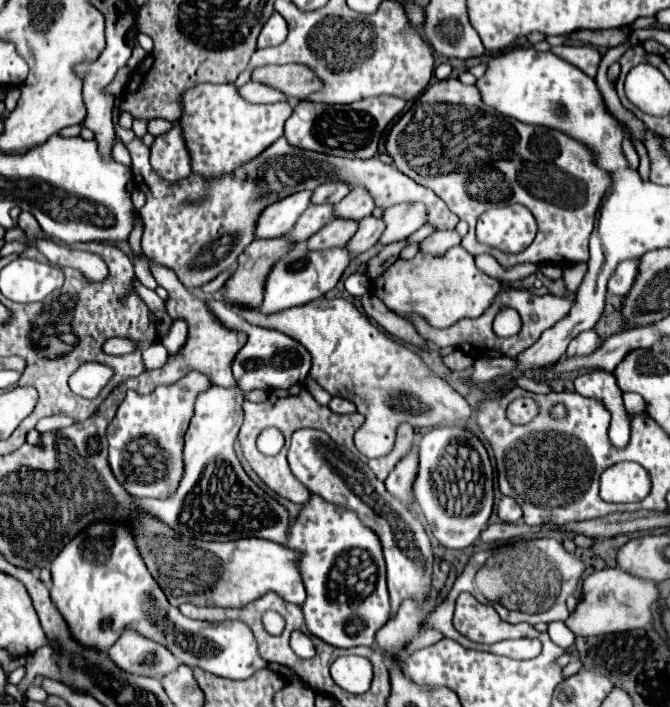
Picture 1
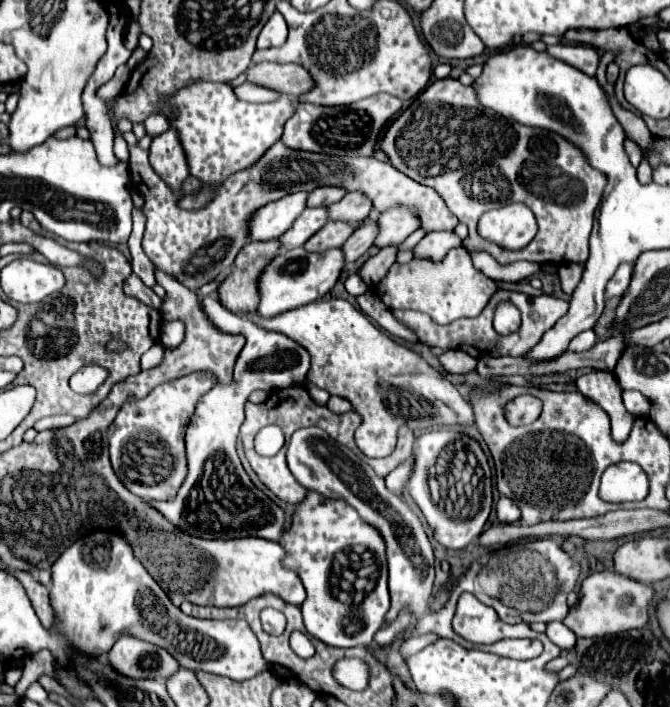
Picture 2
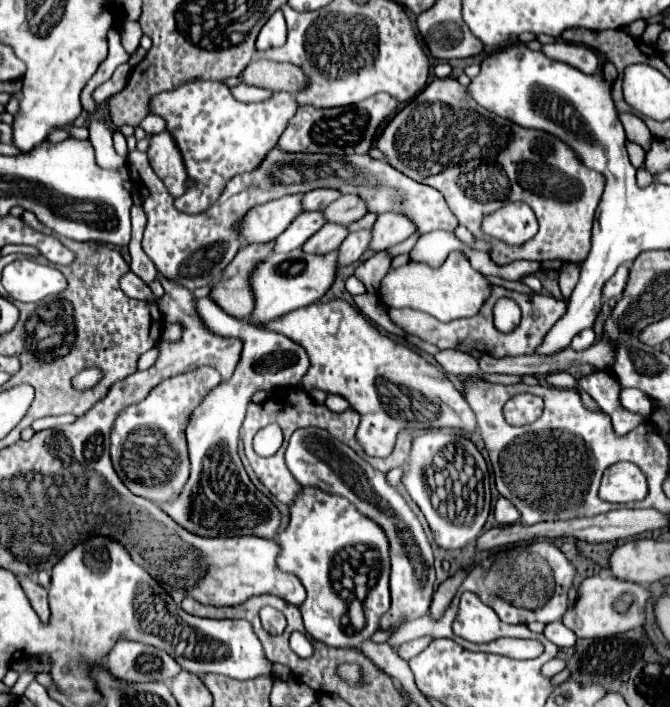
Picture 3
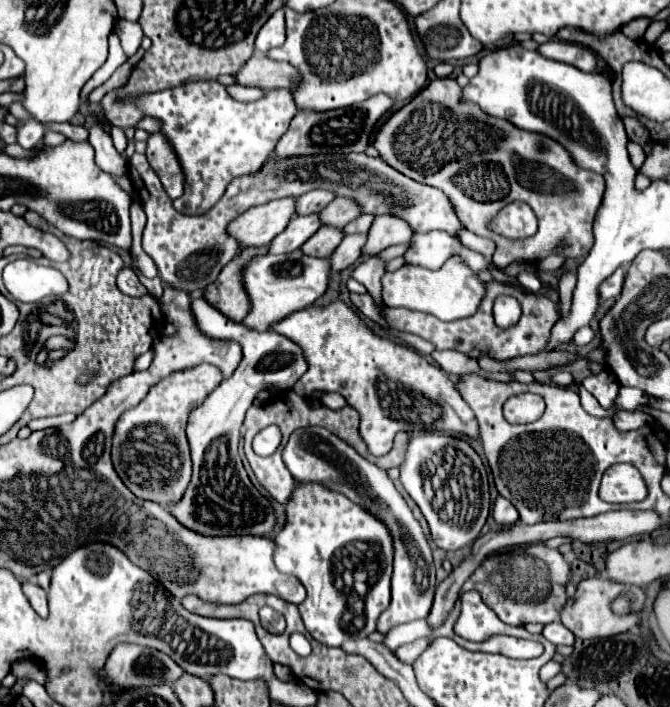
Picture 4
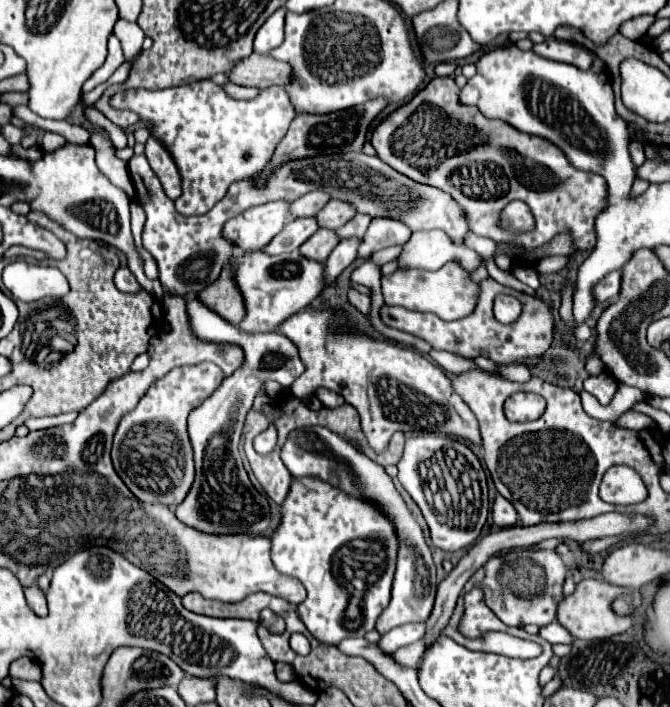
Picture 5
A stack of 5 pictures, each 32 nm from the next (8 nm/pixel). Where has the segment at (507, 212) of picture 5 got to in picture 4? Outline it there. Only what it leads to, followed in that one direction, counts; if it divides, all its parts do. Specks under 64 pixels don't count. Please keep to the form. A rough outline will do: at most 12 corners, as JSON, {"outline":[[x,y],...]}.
{"outline":[[510,202],[490,224],[508,238],[536,232],[536,216],[524,202]]}

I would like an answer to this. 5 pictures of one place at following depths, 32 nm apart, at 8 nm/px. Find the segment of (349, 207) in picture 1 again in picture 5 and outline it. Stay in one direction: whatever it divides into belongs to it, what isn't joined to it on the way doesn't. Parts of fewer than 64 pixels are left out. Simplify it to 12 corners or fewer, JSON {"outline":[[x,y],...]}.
{"outline":[[330,202],[316,214],[320,228],[336,230],[354,214],[348,204]]}

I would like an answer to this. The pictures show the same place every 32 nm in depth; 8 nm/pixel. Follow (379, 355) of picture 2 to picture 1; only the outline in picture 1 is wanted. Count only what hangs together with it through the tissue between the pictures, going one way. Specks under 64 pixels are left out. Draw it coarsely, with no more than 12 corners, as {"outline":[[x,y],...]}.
{"outline":[[344,298],[264,316],[310,376],[366,418],[356,448],[396,428],[466,422],[470,404]]}

